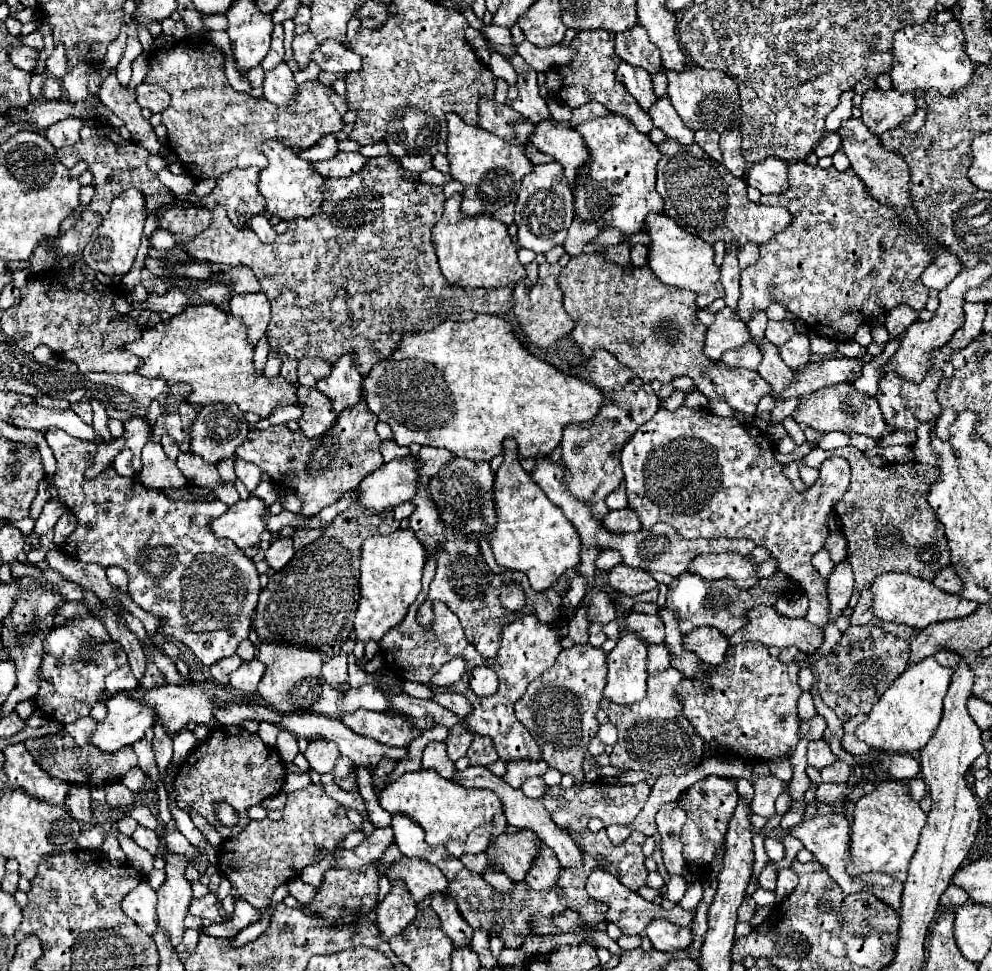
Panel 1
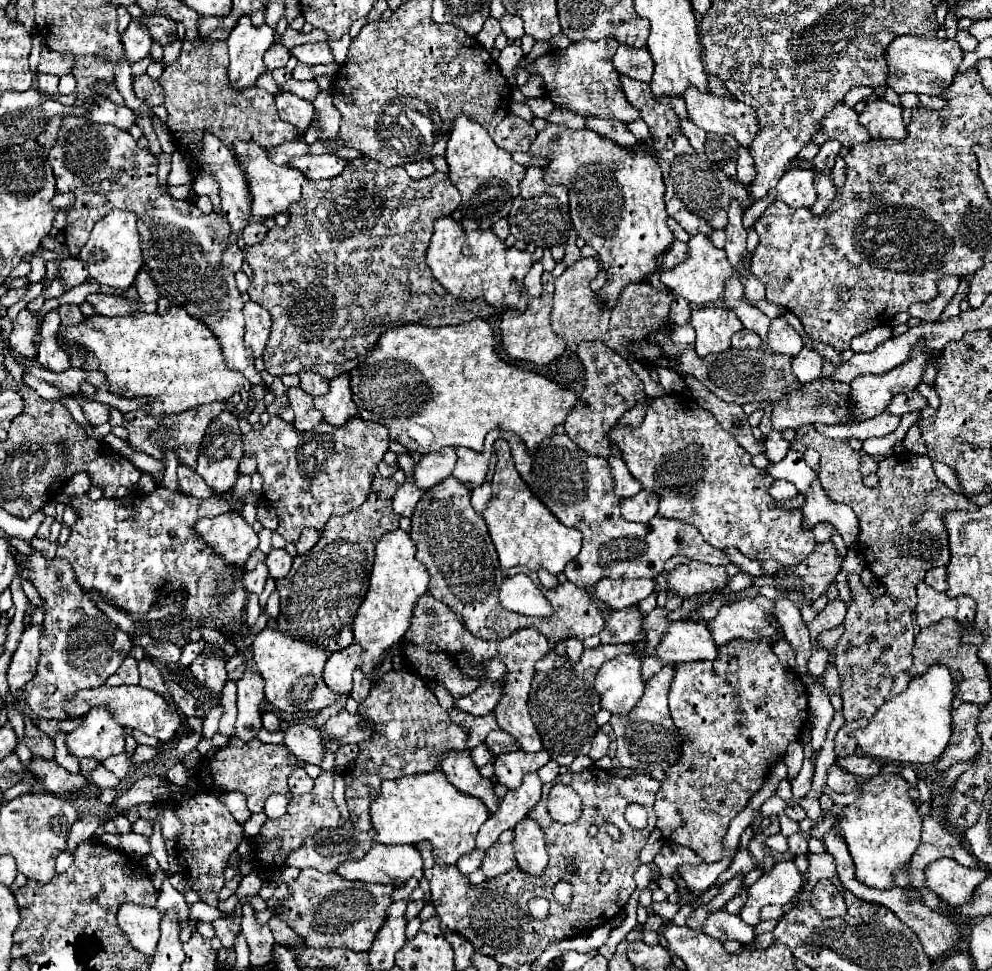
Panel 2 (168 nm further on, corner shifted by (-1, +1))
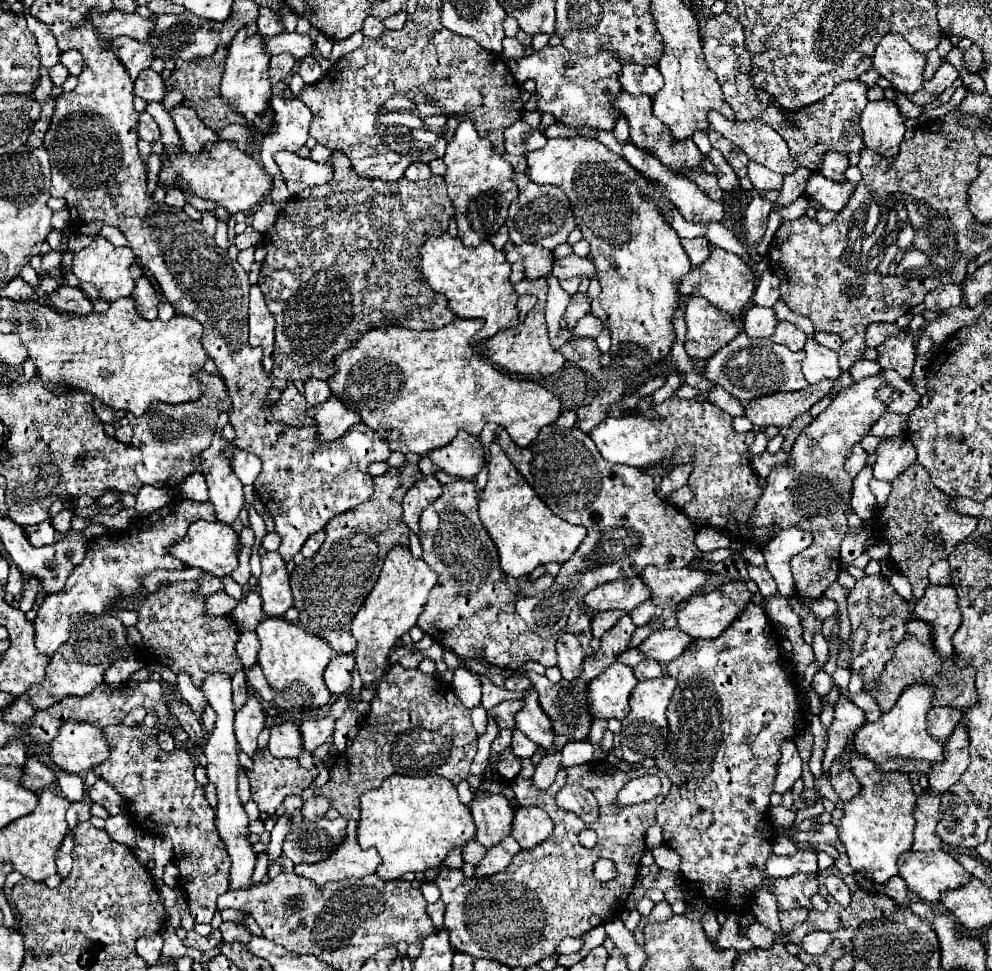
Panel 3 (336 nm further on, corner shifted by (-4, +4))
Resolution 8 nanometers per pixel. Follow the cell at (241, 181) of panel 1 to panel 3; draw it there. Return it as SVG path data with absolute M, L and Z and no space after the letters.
M179 104L179 106L175 106L171 116L173 116L175 128L181 136L181 142L189 154L201 154L201 152L205 152L207 142L219 140L217 134L199 120L199 116L195 114L193 108Z

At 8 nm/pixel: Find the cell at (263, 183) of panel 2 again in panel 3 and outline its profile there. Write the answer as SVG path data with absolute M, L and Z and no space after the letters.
M219 140L207 144L207 150L199 156L191 156L187 152L179 156L163 154L163 160L165 166L159 172L159 180L167 188L171 184L177 184L175 178L181 176L181 180L191 188L193 194L223 204L231 214L255 210L255 206L259 206L265 198L269 198L273 190L273 176L253 156L243 154L233 140Z

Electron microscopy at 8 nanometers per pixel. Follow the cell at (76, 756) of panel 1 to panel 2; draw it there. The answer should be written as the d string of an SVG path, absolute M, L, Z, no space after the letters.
M24 715L24 723L26 723L26 735L24 735L24 743L28 745L28 749L34 753L34 755L40 755L44 759L54 759L54 745L52 745L52 739L42 733L34 719L30 715Z

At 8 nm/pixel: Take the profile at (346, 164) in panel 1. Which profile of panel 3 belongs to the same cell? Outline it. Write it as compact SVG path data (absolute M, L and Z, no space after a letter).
M291 152L275 154L275 162L287 182L291 196L301 194L305 186L325 184L333 178L331 164L327 164L327 162L319 164L319 162L313 162L311 158L301 158Z

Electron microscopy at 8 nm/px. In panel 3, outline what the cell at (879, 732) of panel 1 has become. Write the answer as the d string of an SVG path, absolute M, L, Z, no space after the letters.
M927 682L907 686L891 710L883 712L879 720L865 722L861 726L861 730L855 734L855 750L861 756L867 756L869 760L873 760L877 764L887 762L893 756L929 760L929 762L939 762L941 758L945 758L945 754L943 754L945 744L935 740L927 730L927 726L929 726L927 714L933 708L935 692L937 692L937 688Z

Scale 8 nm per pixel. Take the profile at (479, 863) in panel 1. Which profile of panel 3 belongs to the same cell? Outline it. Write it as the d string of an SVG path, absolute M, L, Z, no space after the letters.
M475 840L475 842L469 842L469 844L463 848L463 862L475 866L475 864L485 856L485 852L487 852L487 848L481 846L477 840Z

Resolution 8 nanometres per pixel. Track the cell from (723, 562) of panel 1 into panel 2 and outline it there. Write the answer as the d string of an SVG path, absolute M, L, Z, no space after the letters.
M690 561L688 565L676 565L666 575L666 591L688 599L692 595L724 589L730 577L726 575L724 567L714 567L700 561Z

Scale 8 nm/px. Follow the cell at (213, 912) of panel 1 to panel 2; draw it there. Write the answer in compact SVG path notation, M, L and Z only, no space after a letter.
M236 907L236 917L212 921L212 925L216 929L216 937L222 941L223 947L226 949L232 949L236 945L236 937L240 933L240 919L242 919L242 909Z

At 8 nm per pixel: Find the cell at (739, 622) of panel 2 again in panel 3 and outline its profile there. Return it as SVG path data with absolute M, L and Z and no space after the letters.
M727 582L705 596L691 596L677 612L677 626L695 638L717 638L719 634L723 634L723 630L729 628L729 624L733 624L743 614L749 602L751 592L745 588L743 582Z

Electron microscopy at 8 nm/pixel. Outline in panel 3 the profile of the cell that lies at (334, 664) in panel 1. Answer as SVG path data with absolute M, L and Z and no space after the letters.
M353 652L339 654L329 662L329 666L325 670L325 684L331 690L331 694L347 694L349 692L353 668L355 668Z

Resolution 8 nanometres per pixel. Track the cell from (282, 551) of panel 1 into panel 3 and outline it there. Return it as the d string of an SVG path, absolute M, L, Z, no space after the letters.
M267 552L261 556L261 568L259 594L263 598L263 612L267 616L283 616L293 604L285 560L279 552Z

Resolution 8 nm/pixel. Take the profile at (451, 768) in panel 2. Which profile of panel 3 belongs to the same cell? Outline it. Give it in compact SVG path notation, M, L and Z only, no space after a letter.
M475 790L469 808L475 818L477 840L485 848L495 846L499 840L509 836L513 814L511 814L511 806L507 806L507 798L503 794Z

